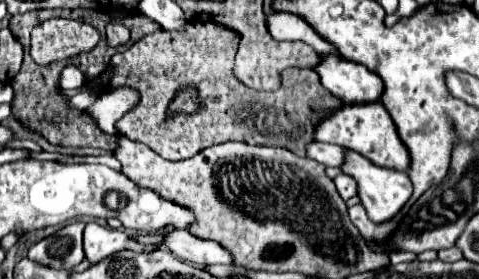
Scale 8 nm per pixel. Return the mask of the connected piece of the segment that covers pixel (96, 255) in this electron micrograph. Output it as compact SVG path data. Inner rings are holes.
M89 222L85 226L85 234L83 234L83 246L85 246L85 256L89 262L97 262L103 260L105 256L113 256L119 250L131 248L137 252L151 252L155 246L153 244L137 244L135 240L129 238L129 234L101 226L97 222Z

